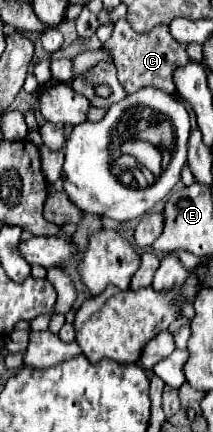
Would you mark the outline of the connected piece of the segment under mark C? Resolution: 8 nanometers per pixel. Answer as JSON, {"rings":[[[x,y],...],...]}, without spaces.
{"rings":[[[119,19],[113,23],[113,33],[111,37],[101,45],[101,51],[111,53],[111,63],[117,67],[117,77],[119,83],[125,87],[129,95],[139,91],[145,85],[153,85],[157,89],[163,89],[165,93],[173,95],[175,93],[175,83],[173,83],[173,73],[181,65],[189,63],[187,55],[187,45],[173,39],[169,33],[169,27],[157,25],[157,29],[151,29],[149,33],[137,33],[131,29],[131,25],[125,19]]]}

